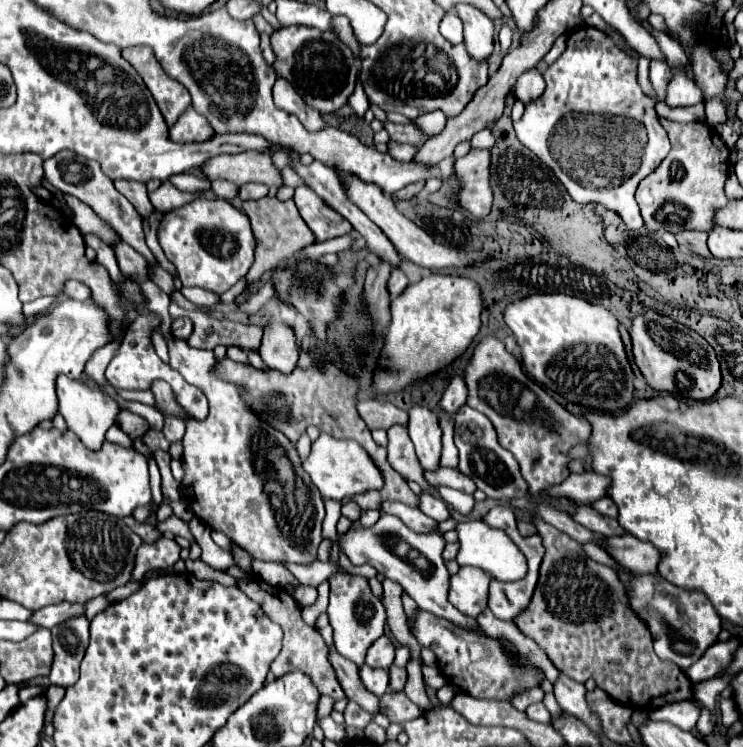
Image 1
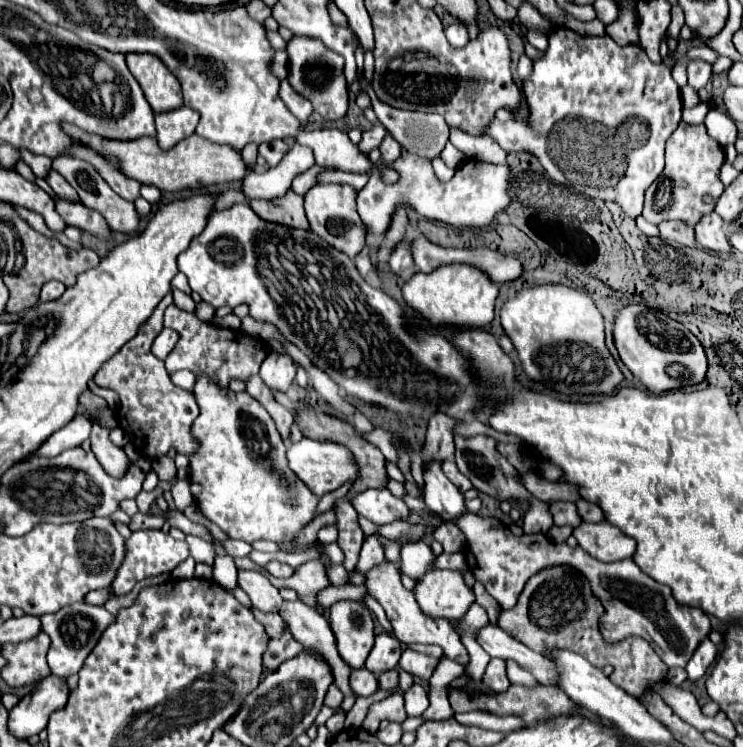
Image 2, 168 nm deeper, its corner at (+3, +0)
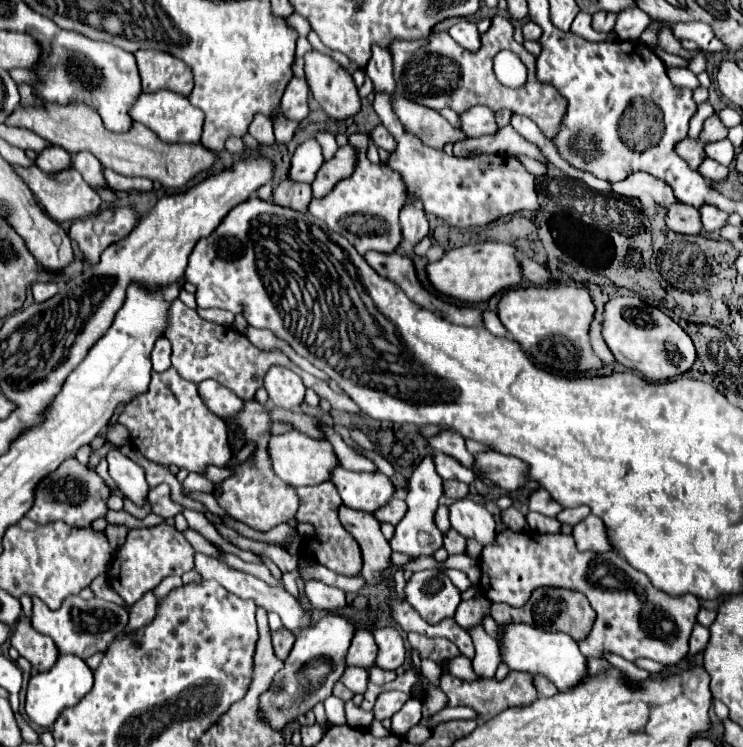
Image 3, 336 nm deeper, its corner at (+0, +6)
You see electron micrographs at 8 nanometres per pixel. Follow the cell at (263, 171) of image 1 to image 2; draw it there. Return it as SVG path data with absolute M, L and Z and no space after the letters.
M65 124L63 128L77 142L91 146L95 152L117 156L121 160L121 172L125 176L135 178L141 184L155 184L159 190L175 192L183 188L201 188L209 184L237 182L237 180L243 180L243 176L247 174L247 166L239 150L233 150L231 146L217 146L205 138L199 138L197 134L193 134L191 138L185 138L185 142L179 142L171 150L161 150L161 146L157 146L157 140L149 136L139 140L129 140L129 142L121 142L121 140L111 142L101 136L91 136L71 124Z

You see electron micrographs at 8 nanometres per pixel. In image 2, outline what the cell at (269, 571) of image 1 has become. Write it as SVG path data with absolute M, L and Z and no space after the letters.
M215 556L213 562L213 580L221 584L223 588L231 590L235 588L235 574L238 569L235 568L235 562L231 556Z

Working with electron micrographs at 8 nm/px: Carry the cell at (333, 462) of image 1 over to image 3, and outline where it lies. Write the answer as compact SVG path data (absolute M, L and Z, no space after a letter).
M300 432L272 434L268 440L268 456L272 460L274 474L290 486L312 486L328 480L330 470L338 464L334 448L328 440L314 440Z

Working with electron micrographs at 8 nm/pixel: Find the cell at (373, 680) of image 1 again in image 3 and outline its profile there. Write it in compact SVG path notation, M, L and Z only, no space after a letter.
M348 666L344 670L340 682L344 682L344 686L350 688L354 694L364 694L366 692L366 686L368 686L368 670Z

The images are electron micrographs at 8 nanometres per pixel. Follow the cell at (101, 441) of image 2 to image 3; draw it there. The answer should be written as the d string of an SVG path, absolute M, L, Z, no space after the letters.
M108 454L106 460L108 460L108 474L116 482L124 498L132 500L136 506L144 506L148 502L150 490L144 470L124 454Z

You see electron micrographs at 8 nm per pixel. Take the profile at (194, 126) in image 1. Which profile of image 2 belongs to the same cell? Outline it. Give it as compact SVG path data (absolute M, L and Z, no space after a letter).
M187 106L171 110L171 112L155 114L159 146L163 150L167 150L167 148L175 146L175 142L189 138L195 132L197 122L199 122L199 114Z

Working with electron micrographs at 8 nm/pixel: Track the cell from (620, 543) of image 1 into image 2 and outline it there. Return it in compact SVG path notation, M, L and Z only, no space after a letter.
M609 522L597 524L581 524L573 530L579 546L589 552L593 558L601 562L617 562L625 558L633 558L635 542L633 538L625 536L621 530L611 526Z

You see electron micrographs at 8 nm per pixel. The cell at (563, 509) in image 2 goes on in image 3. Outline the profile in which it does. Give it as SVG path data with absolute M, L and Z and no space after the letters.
M536 488L536 490L528 496L528 510L536 510L536 512L540 512L540 514L544 514L544 516L556 516L556 514L562 510L562 506L556 504L556 502L548 496L548 492L544 492L544 488Z

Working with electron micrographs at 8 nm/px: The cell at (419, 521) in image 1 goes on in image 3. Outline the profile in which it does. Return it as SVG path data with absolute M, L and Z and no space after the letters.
M342 466L332 470L330 482L336 486L342 502L354 510L374 512L382 508L394 492L394 486L388 476L382 472L368 474L368 472L350 472Z

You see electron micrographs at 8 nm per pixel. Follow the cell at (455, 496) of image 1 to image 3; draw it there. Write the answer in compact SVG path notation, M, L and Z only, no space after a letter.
M502 530L496 536L496 544L482 550L480 568L480 586L486 598L492 602L522 607L530 594L542 586L582 592L598 614L588 636L578 642L584 656L600 658L602 650L608 650L630 662L650 658L662 666L676 666L688 654L688 638L700 610L698 598L692 594L668 596L666 592L654 588L648 576L632 568L616 552L580 552L572 536L566 534L518 534L512 530Z

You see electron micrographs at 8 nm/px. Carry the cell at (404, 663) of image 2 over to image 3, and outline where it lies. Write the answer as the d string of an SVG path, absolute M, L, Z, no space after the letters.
M458 656L458 658L450 660L446 666L452 676L458 676L462 680L480 680L480 676L472 668L472 660L466 656Z

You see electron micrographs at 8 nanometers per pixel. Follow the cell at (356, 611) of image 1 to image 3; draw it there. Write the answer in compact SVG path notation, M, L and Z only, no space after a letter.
M360 630L352 638L352 644L346 654L346 666L360 666L360 668L372 668L376 664L376 652L378 646L374 642L372 632Z

